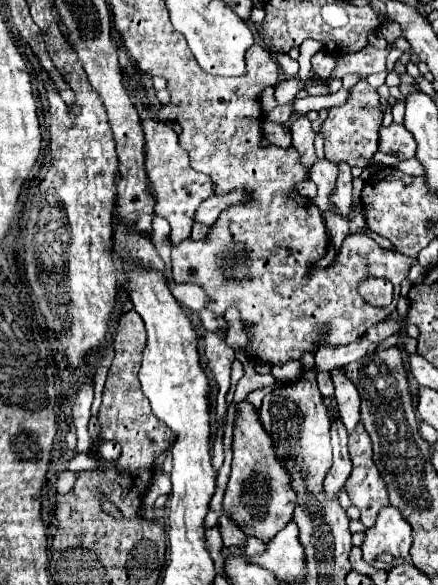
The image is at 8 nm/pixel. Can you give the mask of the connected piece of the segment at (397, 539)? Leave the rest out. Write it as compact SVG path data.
M387 506L379 512L377 524L367 530L367 538L361 546L363 560L369 566L379 562L379 556L393 556L393 560L409 560L411 546L411 526L403 520L399 510Z

